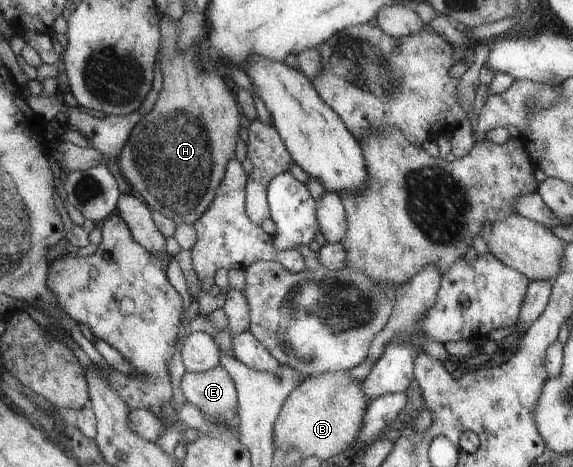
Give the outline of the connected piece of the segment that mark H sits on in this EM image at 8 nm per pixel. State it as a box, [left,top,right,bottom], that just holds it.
[116,16,240,226]

